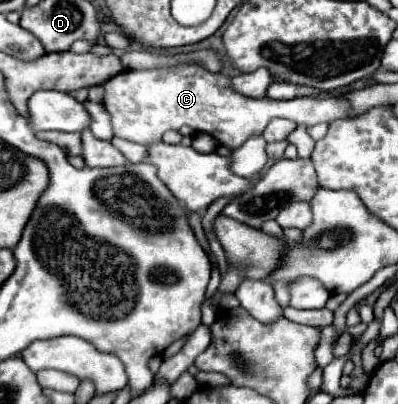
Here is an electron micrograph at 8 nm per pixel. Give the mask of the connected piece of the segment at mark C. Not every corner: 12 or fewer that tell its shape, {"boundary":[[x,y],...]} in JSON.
{"boundary":[[201,65],[121,71],[113,135],[149,145],[189,125],[227,149],[271,119],[347,119],[339,97],[241,97]]}

